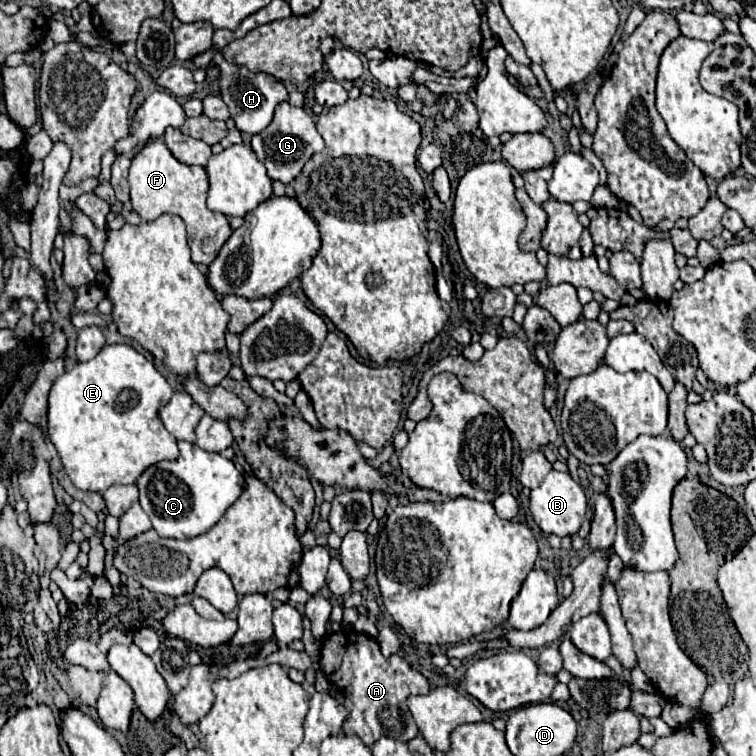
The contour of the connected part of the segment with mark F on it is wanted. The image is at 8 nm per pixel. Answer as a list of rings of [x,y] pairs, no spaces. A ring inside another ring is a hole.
[[[154,138],[144,144],[144,148],[132,158],[130,166],[130,200],[132,208],[142,220],[156,220],[160,214],[176,214],[186,224],[188,246],[192,250],[192,260],[196,264],[212,264],[220,248],[230,238],[232,228],[224,214],[214,214],[206,206],[208,194],[208,174],[202,166],[182,164],[172,156],[162,138]]]

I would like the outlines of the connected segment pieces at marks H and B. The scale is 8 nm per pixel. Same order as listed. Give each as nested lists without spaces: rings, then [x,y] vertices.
[[[214,58],[214,60],[220,62],[220,90],[222,90],[222,100],[226,102],[226,106],[230,110],[230,116],[236,122],[236,128],[242,134],[250,134],[250,136],[252,134],[260,134],[272,122],[276,104],[288,100],[288,90],[274,76],[254,74],[254,72],[250,72],[246,68],[240,68],[240,66],[234,66],[234,64],[226,62],[224,58]]]
[[[558,470],[548,472],[542,484],[530,492],[530,514],[544,534],[556,534],[556,536],[576,534],[586,516],[586,506],[588,504],[584,490],[568,472],[558,472]]]

